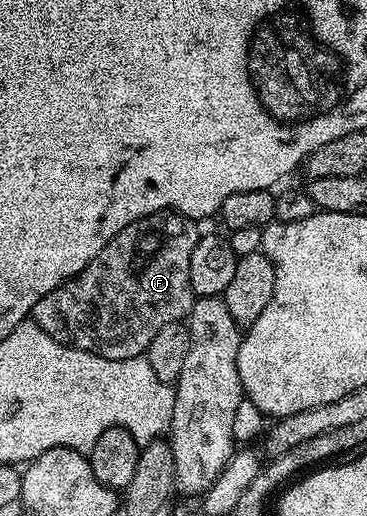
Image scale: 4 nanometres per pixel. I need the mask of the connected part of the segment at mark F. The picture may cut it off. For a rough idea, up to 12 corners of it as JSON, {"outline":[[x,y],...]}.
{"outline":[[177,212],[128,224],[34,305],[52,340],[145,355],[189,319],[200,237]]}

